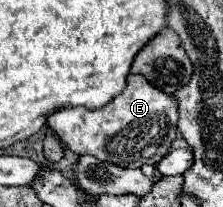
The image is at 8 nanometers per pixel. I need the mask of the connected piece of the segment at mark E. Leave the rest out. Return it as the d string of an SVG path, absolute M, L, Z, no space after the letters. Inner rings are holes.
M129 75L125 91L107 107L89 111L83 107L59 109L49 115L49 127L77 155L93 155L119 167L157 165L169 153L177 133L177 99L153 87L141 75Z

